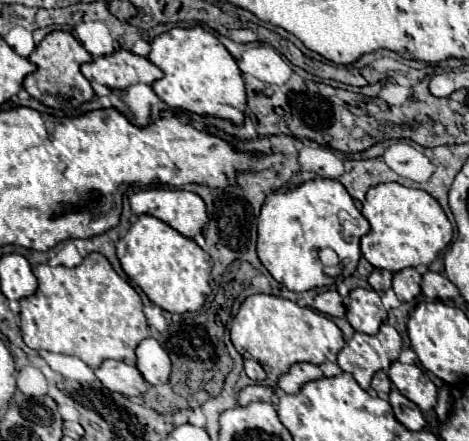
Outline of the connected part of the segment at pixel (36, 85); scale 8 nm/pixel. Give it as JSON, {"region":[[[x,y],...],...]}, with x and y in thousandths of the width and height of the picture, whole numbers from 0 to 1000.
{"region":[[[132,68],[107,73],[77,104],[77,113],[68,118],[68,127],[60,136],[72,141],[81,150],[81,159],[55,177],[51,200],[68,222],[85,227],[94,240],[102,240],[119,254],[132,254],[132,263],[162,263],[162,249],[200,222],[200,204],[196,204],[192,186],[171,163],[171,150],[179,141],[192,141],[196,127],[149,73],[132,73]]]}

